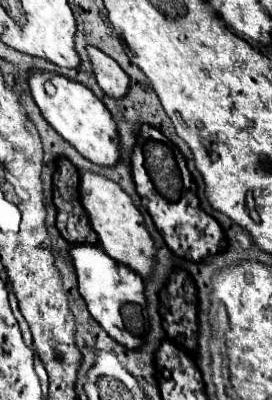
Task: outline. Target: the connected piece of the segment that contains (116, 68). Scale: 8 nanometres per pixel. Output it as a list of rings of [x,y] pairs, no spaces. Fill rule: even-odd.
[[[88,45],[86,51],[88,51],[88,57],[92,61],[92,71],[96,75],[100,89],[110,97],[116,97],[116,99],[124,97],[128,91],[130,77],[122,71],[122,67],[112,57],[108,57],[106,53],[102,53],[96,47]]]

